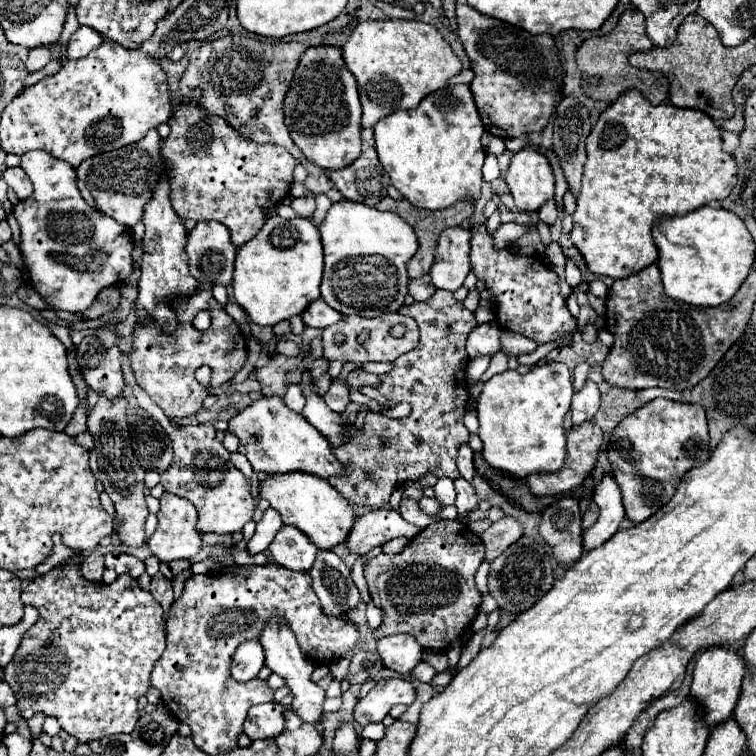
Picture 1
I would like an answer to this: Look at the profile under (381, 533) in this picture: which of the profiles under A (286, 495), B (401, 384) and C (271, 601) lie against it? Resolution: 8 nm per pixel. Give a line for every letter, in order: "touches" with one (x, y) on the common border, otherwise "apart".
A: touches (351, 529)
B: touches (379, 508)
C: apart

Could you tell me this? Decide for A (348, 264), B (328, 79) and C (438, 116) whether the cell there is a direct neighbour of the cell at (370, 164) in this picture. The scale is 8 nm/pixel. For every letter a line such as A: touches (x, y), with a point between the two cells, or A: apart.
A: touches (359, 202)
B: touches (347, 165)
C: touches (381, 165)

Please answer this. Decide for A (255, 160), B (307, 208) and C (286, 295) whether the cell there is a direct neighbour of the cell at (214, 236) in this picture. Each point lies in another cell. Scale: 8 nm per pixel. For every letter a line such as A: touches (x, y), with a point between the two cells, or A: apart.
A: touches (225, 226)
B: apart
C: touches (234, 265)

